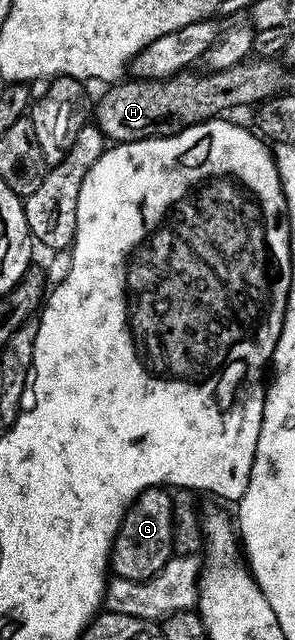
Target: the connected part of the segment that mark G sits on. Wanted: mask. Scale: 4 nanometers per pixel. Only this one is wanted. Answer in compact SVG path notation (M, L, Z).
M150 487L139 494L125 513L111 546L109 567L118 578L152 579L173 558L173 505L171 491Z

